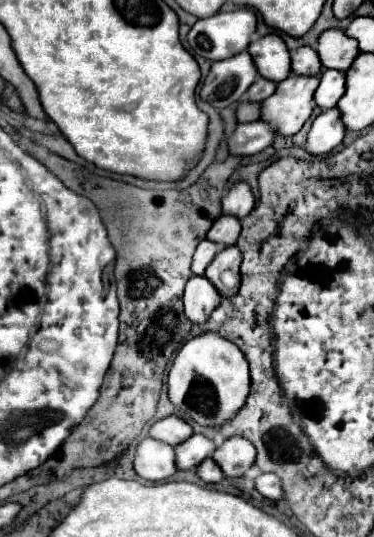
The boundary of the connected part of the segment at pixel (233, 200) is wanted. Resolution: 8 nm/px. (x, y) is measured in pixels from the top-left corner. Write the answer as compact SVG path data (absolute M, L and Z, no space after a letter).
M245 180L233 184L233 188L223 198L223 214L231 214L237 218L245 218L255 206L255 196L251 186Z

